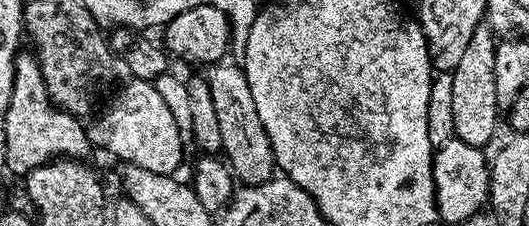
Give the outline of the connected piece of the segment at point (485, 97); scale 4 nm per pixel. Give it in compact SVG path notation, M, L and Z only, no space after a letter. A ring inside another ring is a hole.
M487 23L477 26L467 43L467 50L452 77L452 109L454 110L454 136L465 144L486 148L495 135L501 104L495 84L495 53L497 37Z

